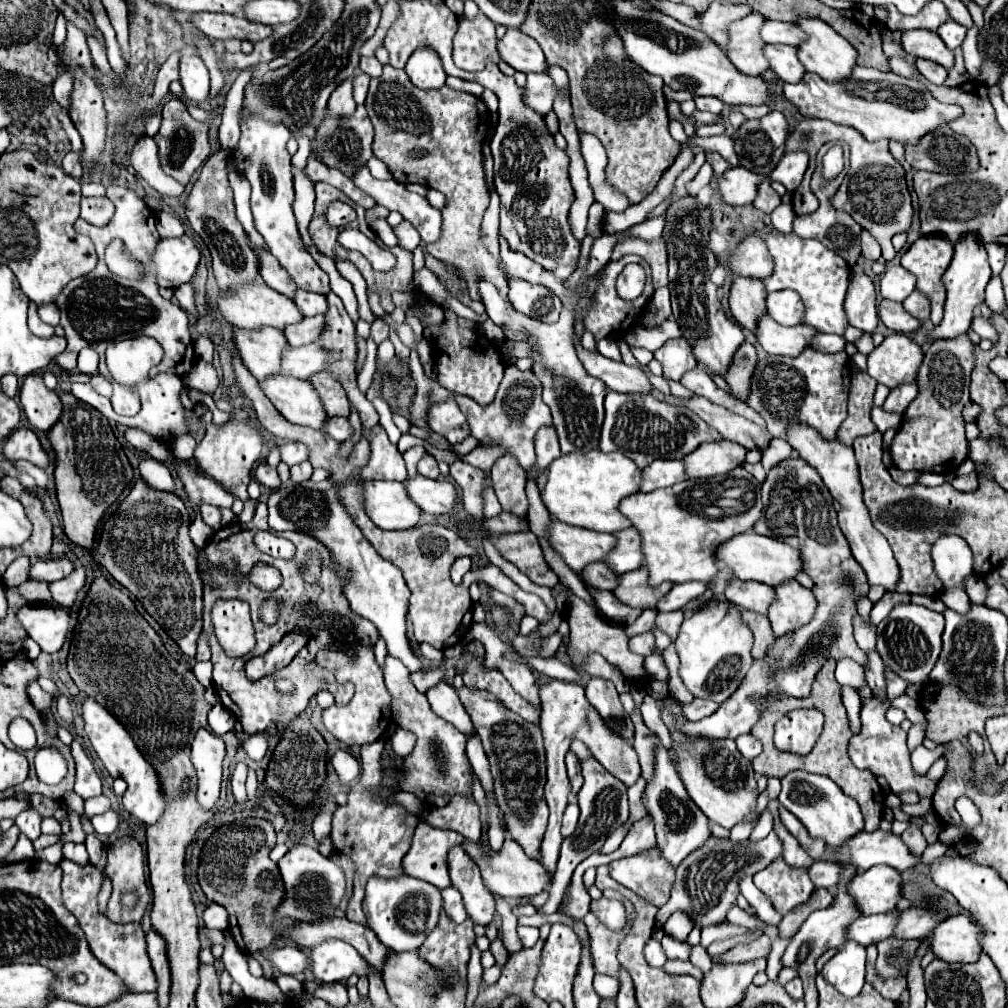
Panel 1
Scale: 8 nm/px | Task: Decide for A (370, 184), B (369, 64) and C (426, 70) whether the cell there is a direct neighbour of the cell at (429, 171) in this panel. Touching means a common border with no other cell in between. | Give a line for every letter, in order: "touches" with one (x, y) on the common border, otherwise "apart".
A: touches (441, 231)
B: touches (380, 74)
C: touches (419, 87)

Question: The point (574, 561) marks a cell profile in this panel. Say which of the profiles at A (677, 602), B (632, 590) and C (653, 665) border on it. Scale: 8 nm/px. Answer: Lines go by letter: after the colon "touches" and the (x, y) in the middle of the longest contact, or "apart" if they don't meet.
A: apart
B: apart
C: apart

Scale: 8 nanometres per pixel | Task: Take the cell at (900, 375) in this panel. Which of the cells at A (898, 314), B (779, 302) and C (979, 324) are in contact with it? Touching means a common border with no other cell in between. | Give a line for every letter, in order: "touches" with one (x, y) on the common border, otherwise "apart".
A: touches (902, 333)
B: apart
C: apart

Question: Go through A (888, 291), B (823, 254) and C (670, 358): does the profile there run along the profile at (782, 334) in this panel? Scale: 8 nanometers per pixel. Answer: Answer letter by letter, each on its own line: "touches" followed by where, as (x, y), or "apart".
A: apart
B: touches (809, 326)
C: apart

